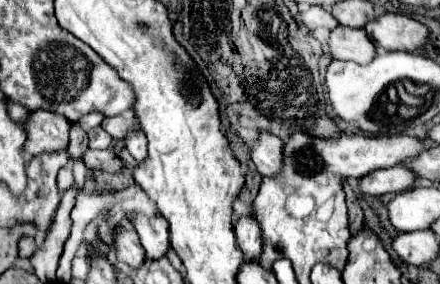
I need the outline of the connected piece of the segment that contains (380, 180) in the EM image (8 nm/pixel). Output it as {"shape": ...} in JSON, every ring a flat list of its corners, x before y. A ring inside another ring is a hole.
{"shape":[[396,165,388,169,376,169,360,179,360,189,364,195,386,195,386,193,400,193,414,185,418,173,408,169,406,165]]}

